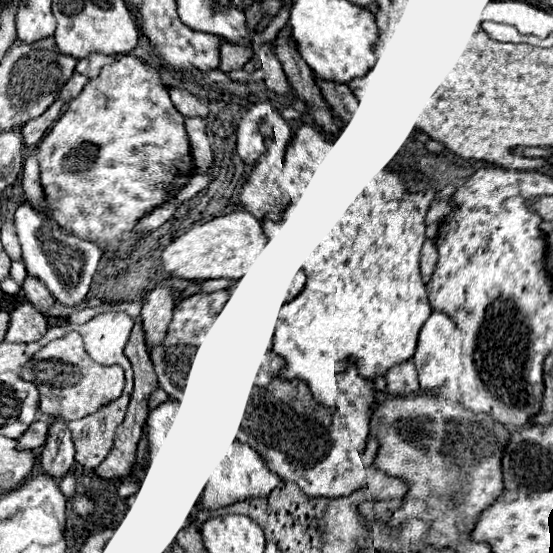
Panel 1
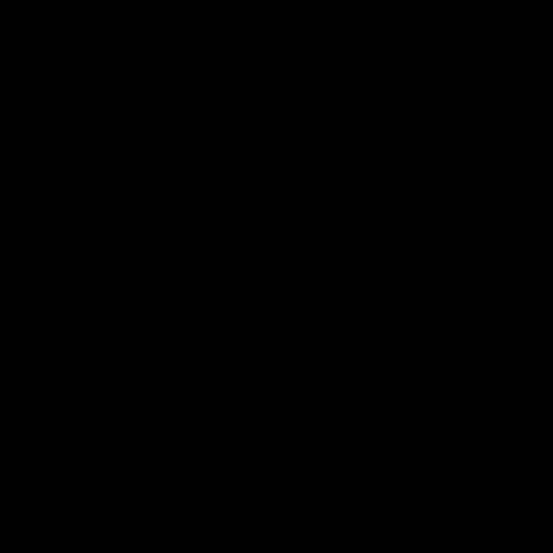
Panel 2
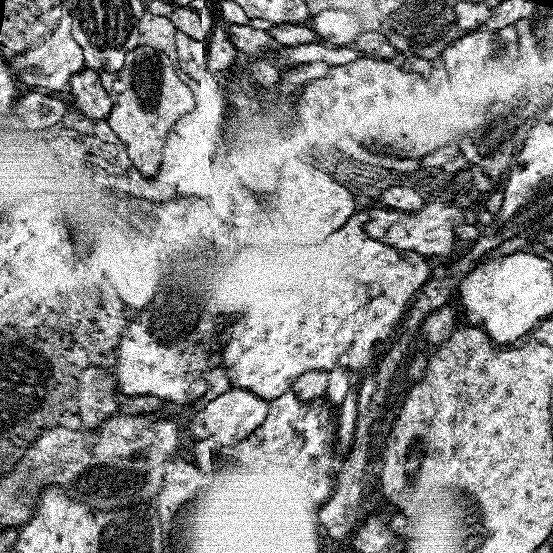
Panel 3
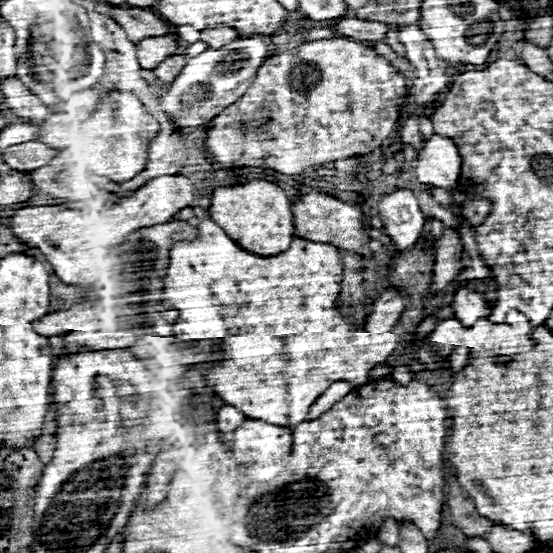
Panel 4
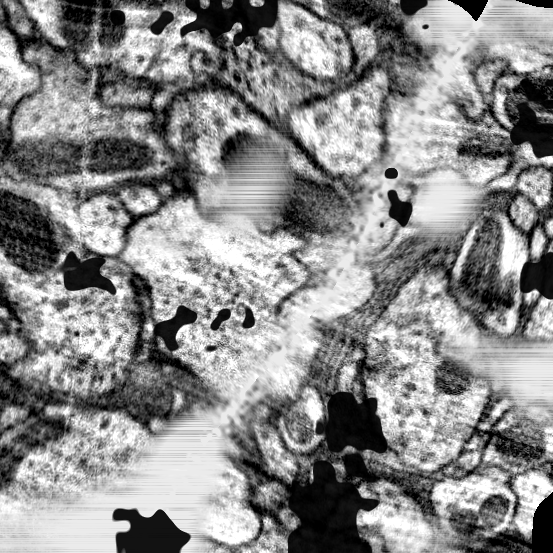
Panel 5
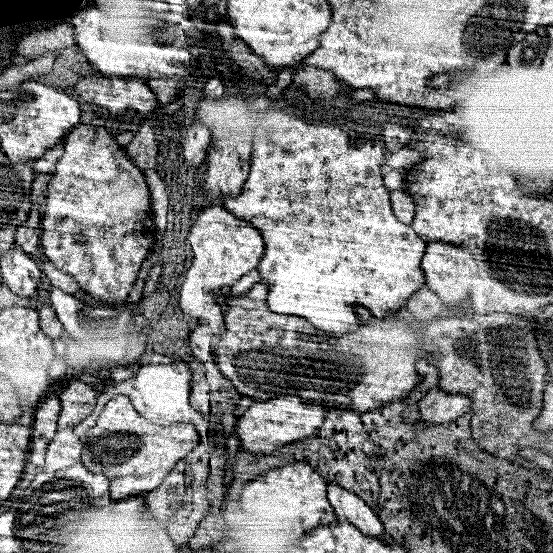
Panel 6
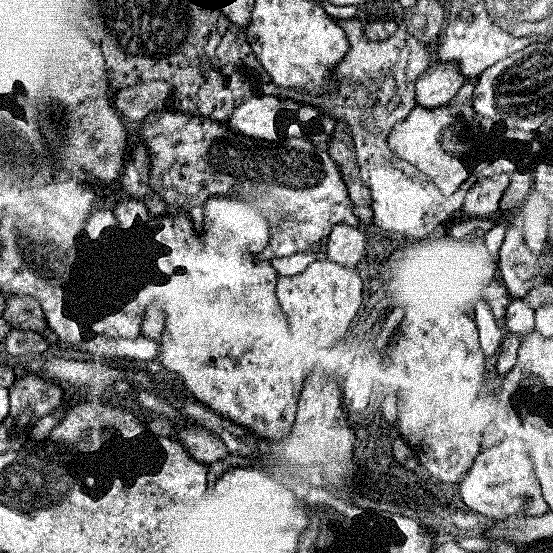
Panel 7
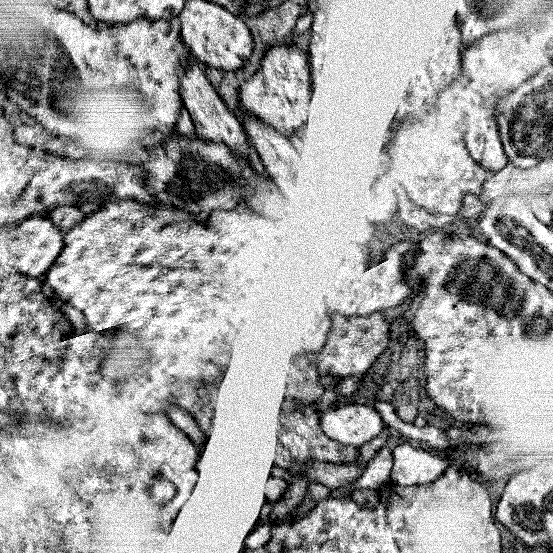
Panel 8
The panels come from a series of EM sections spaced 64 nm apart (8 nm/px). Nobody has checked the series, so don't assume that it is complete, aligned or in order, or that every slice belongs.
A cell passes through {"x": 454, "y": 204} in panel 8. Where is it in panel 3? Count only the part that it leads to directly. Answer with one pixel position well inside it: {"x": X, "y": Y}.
{"x": 147, "y": 93}

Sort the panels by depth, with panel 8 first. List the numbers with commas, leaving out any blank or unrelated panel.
8, 4, 5, 1, 6, 3, 7

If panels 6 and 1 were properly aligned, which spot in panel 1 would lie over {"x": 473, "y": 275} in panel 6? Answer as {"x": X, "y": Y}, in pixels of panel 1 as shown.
{"x": 454, "y": 360}

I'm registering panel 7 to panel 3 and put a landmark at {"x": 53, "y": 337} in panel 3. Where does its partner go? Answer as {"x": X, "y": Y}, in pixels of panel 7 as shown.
{"x": 192, "y": 54}

